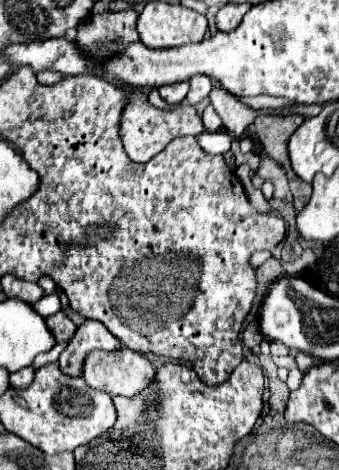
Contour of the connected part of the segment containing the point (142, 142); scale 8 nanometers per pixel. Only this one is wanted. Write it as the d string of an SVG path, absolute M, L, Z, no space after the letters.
M110 80L110 82L118 88L122 88L128 94L128 102L126 102L126 106L122 110L122 116L120 116L118 132L120 132L126 154L134 162L148 162L150 158L160 154L170 140L174 140L178 136L188 136L188 134L196 136L196 134L204 132L204 126L202 126L200 116L196 114L194 106L182 104L182 106L176 106L176 110L160 110L160 108L154 108L148 102L148 94L144 90L136 88L136 86L130 86L122 80Z

